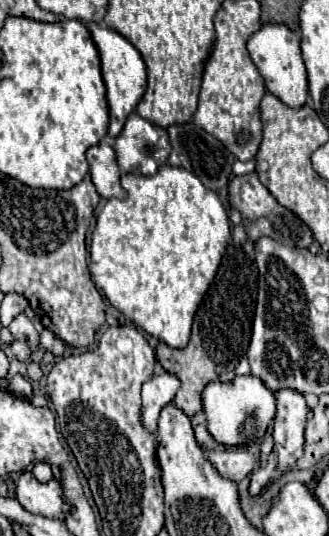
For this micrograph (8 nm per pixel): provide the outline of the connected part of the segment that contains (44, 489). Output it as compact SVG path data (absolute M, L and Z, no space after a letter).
M24 472L16 486L16 500L30 514L46 516L46 518L66 518L68 504L62 498L62 486L58 480L50 480L46 484L38 482L30 472Z

